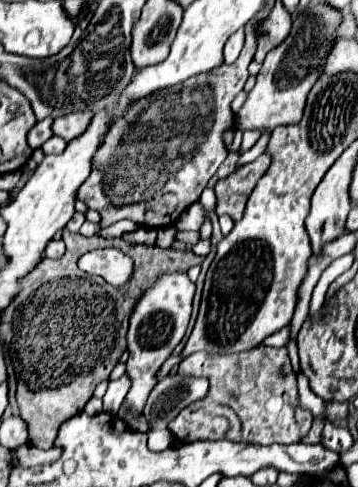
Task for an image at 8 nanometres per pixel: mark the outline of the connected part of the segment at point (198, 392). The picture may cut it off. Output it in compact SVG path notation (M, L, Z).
M167 375L163 381L159 381L149 399L143 415L149 421L149 447L153 451L163 451L171 447L176 437L168 429L169 421L187 407L191 401L197 401L205 397L207 393L207 379L191 379L191 377L179 377L179 375Z

